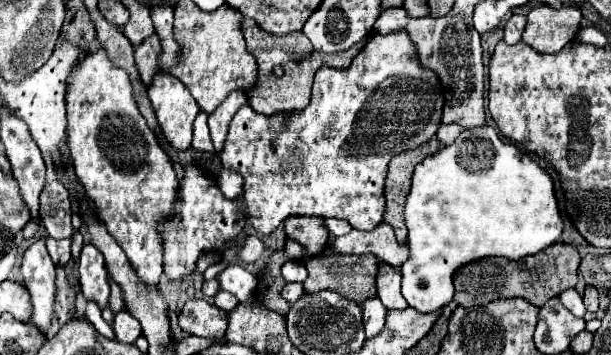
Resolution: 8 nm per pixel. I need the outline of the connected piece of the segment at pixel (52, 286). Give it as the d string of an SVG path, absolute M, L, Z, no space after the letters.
M46 237L38 239L24 251L20 273L32 301L30 325L40 331L48 331L56 305L56 265L48 255Z

